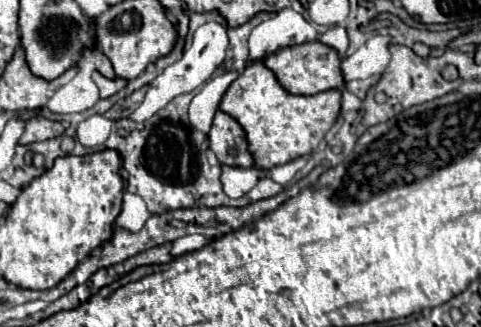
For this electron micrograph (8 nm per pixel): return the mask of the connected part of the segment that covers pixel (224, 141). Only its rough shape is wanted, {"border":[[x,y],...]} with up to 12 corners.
{"border":[[218,111],[208,133],[222,165],[252,167],[240,123]]}

